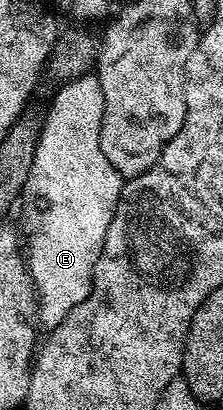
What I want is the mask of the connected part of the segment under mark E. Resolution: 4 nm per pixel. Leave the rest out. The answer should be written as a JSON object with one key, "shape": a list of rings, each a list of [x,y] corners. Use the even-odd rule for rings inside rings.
{"shape":[[[88,73],[82,78],[61,83],[57,90],[58,102],[52,103],[46,110],[46,123],[36,144],[32,172],[28,172],[20,199],[20,234],[24,239],[30,278],[36,287],[36,318],[46,328],[60,325],[70,309],[89,296],[96,260],[104,248],[108,224],[112,224],[114,215],[110,211],[110,194],[122,194],[124,185],[122,175],[112,168],[112,164],[108,164],[108,156],[100,152],[100,124],[104,120],[104,92],[100,88],[100,80],[93,73]]]}

